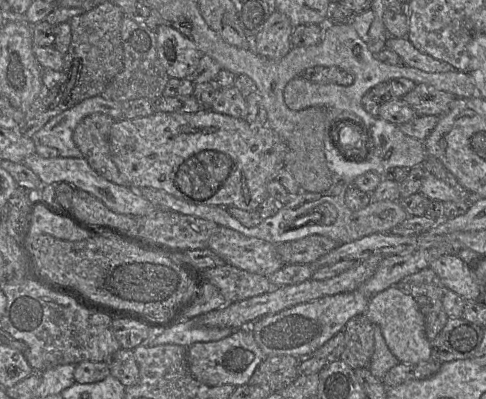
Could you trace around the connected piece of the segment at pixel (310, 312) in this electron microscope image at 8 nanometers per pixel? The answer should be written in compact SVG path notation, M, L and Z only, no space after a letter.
M357 290L327 296L266 316L252 323L250 329L257 346L265 357L294 356L299 359L305 358L338 332L343 331L350 319L364 314L368 302L369 299Z

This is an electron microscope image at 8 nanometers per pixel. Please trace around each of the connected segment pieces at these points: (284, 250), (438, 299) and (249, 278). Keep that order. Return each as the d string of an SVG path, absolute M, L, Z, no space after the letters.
M310 235L275 246L284 265L295 265L310 264L335 249L338 244L325 236Z
M428 267L404 277L392 287L412 296L418 303L424 316L425 335L429 341L433 340L448 320L442 304L447 289L438 276Z
M229 264L199 270L199 278L214 285L226 300L226 304L239 302L269 292L269 277L253 274Z

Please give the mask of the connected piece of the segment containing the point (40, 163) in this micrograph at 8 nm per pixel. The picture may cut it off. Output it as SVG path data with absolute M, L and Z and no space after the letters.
M34 153L26 157L21 163L35 173L42 185L66 182L74 189L80 189L91 194L114 213L140 217L149 215L158 209L150 201L135 195L128 186L114 184L97 174L83 157L69 158L58 156L56 158L43 158Z

